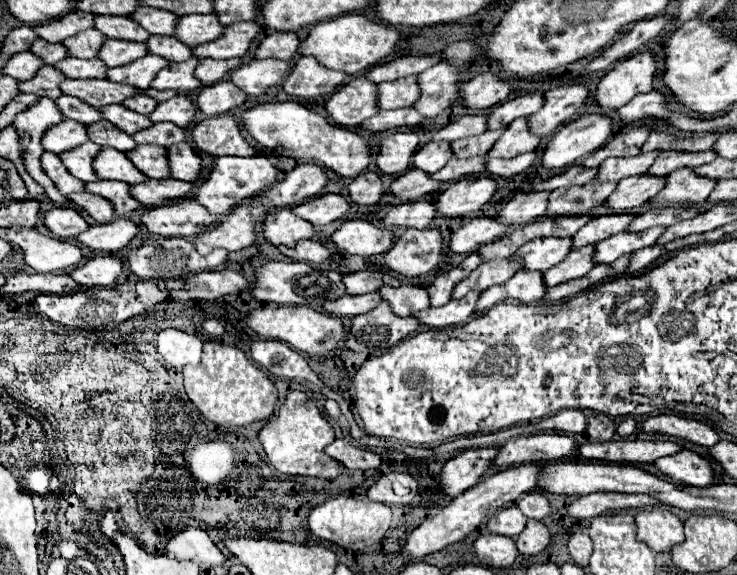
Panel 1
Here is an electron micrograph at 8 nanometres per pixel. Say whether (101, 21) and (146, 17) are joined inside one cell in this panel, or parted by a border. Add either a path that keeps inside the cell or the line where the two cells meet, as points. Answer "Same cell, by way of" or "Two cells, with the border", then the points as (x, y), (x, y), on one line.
Two cells, with the border (129, 16), (131, 19), (136, 20), (136, 22), (140, 24), (142, 28), (145, 28), (145, 31), (148, 31), (150, 34), (153, 35)

